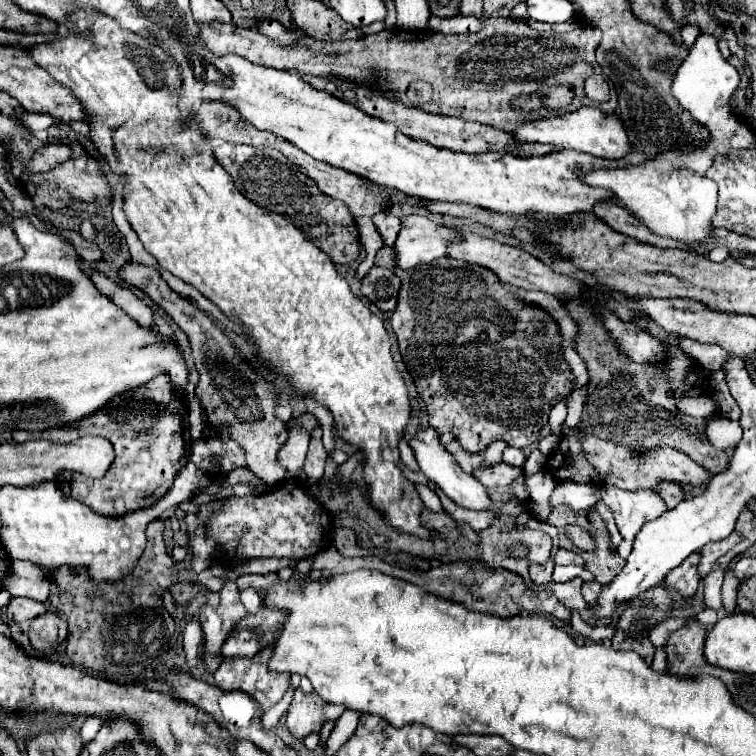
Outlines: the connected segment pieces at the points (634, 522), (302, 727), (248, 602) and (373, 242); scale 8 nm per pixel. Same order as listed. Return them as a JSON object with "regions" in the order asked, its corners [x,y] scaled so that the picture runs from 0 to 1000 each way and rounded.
{"regions":[[[[798,643],[798,659],[795,659],[803,672],[811,675],[813,693],[821,706],[821,720],[819,720],[819,735],[829,738],[835,733],[837,722],[837,709],[851,698],[853,690],[872,685],[882,669],[869,656],[866,648],[821,648],[811,643]]],[[[396,910],[388,918],[388,929],[380,939],[380,966],[401,979],[411,968],[422,968],[433,952],[446,952],[456,934],[443,934],[425,926],[417,915],[403,921]]],[[[327,778],[319,783],[319,796],[327,810],[337,812],[337,804],[345,804],[345,783],[340,783],[340,778]]],[[[479,286],[471,288],[471,296],[475,307],[476,321],[484,331],[485,339],[475,352],[472,352],[472,368],[478,370],[485,357],[495,351],[495,341],[503,328],[507,327],[507,317],[492,292],[491,287]]]]}

